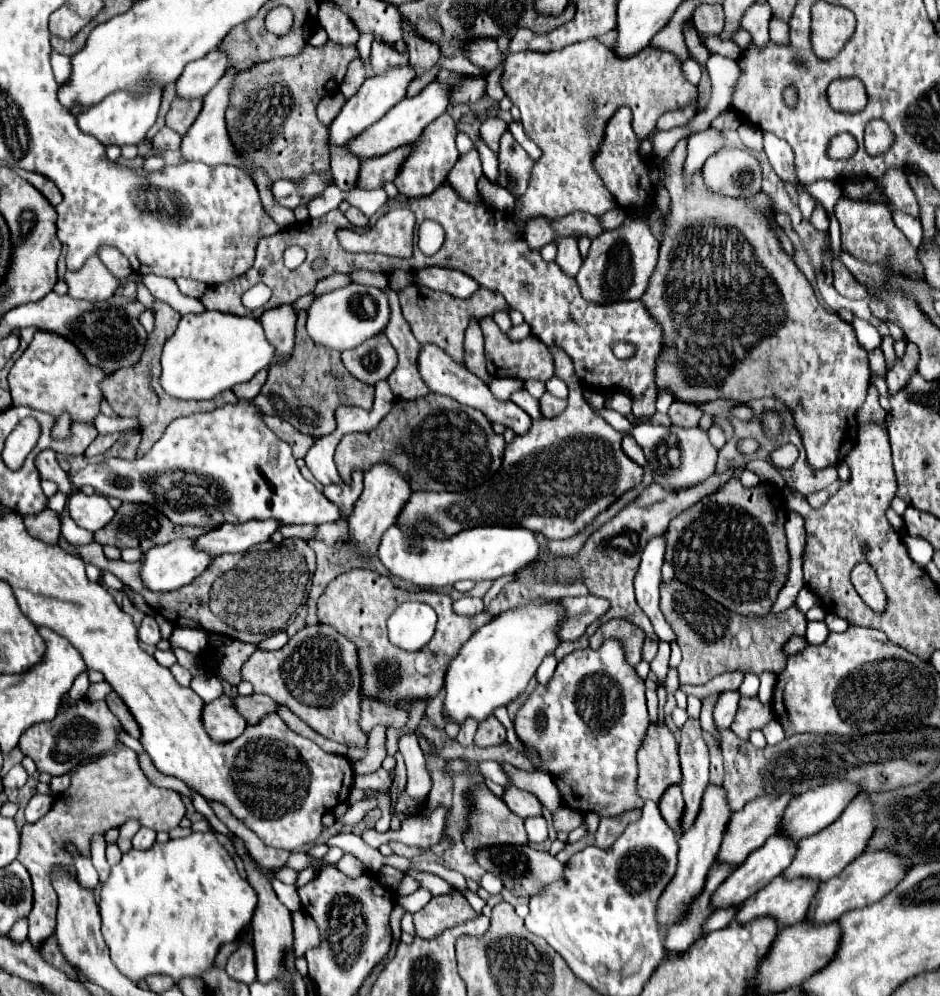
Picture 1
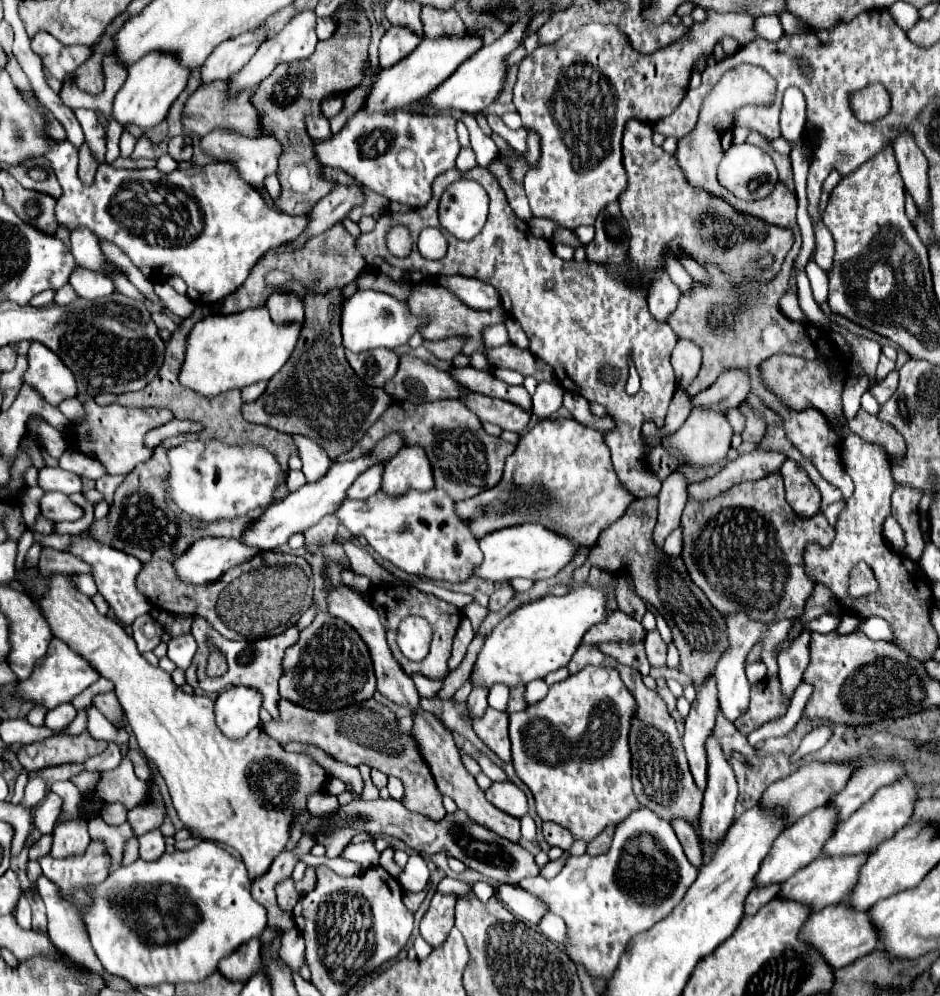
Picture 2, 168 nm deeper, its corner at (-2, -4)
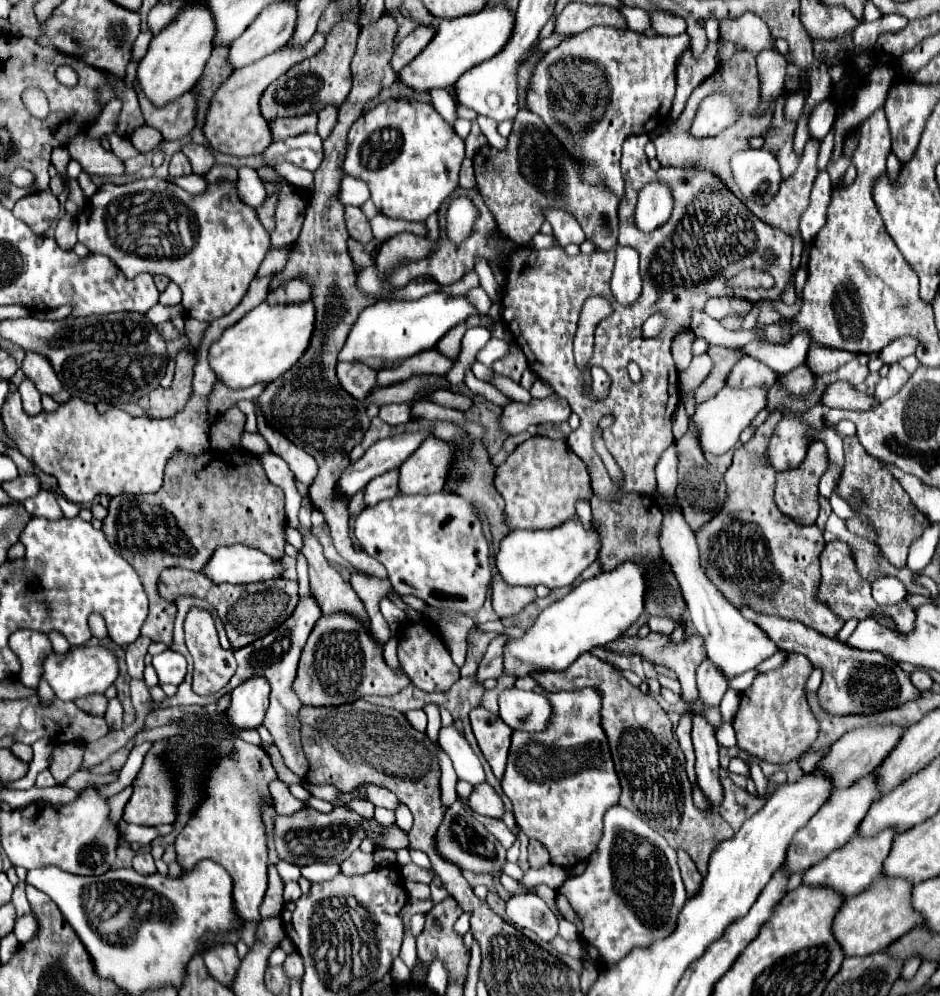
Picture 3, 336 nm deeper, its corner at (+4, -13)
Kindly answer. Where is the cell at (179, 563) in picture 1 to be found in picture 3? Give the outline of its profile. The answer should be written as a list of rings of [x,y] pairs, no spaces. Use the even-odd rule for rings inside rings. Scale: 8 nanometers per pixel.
[[[230,545],[218,547],[202,573],[212,583],[252,583],[282,575],[282,565],[262,551]]]

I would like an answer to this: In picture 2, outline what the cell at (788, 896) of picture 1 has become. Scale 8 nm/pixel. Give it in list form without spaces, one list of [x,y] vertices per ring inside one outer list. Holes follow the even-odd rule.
[[[816,858],[806,868],[798,870],[792,878],[782,882],[780,898],[804,902],[812,906],[814,912],[822,910],[824,906],[838,904],[850,896],[850,890],[854,890],[854,882],[858,882],[858,870],[866,864],[866,858]]]

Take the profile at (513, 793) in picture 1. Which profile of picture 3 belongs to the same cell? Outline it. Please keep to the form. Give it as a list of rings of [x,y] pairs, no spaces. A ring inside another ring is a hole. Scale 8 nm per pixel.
[[[480,783],[474,787],[472,795],[468,797],[472,811],[486,815],[486,817],[494,817],[494,819],[502,819],[504,815],[504,803],[500,799],[500,795],[488,785],[488,783]]]

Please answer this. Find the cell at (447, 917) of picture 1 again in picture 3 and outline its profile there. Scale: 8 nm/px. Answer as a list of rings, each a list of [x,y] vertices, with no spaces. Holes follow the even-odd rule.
[[[452,897],[440,901],[426,913],[426,927],[418,935],[418,959],[430,965],[432,959],[444,959],[450,979],[466,979],[470,955],[462,937],[454,933],[454,921],[462,915]]]

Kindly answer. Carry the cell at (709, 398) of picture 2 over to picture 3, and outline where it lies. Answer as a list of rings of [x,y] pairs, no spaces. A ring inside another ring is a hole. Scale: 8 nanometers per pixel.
[[[744,357],[736,363],[726,377],[728,387],[736,389],[750,389],[750,387],[772,387],[776,383],[776,373],[760,363],[754,357]]]

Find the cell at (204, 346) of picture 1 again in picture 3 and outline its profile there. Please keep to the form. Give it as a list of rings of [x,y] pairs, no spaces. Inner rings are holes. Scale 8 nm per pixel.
[[[306,301],[300,305],[276,305],[276,307],[262,303],[252,311],[248,311],[236,325],[230,325],[222,333],[222,337],[210,345],[208,349],[210,369],[216,373],[218,381],[222,381],[228,389],[246,389],[256,383],[272,383],[284,371],[288,371],[288,367],[292,367],[292,363],[296,363],[300,355],[306,351],[312,335],[312,323],[314,323],[312,301]]]

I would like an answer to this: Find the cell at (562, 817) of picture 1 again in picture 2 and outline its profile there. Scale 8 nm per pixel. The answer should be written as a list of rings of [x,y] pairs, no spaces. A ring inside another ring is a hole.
[[[542,822],[542,836],[546,838],[548,846],[560,846],[562,850],[568,850],[574,842],[574,838],[570,838],[570,832],[566,832],[566,828],[552,822]]]

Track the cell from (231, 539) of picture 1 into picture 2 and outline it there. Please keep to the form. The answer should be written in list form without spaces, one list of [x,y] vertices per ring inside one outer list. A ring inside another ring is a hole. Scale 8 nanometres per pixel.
[[[388,434],[384,436],[370,454],[364,454],[360,456],[358,460],[346,460],[346,462],[334,462],[330,466],[330,470],[326,472],[324,478],[320,478],[318,482],[310,482],[310,484],[304,484],[298,492],[292,492],[288,494],[280,504],[274,504],[270,506],[262,518],[258,518],[246,532],[244,536],[240,538],[242,542],[246,542],[248,546],[258,546],[260,550],[274,550],[276,546],[282,546],[288,542],[288,538],[294,534],[294,532],[304,532],[308,530],[310,526],[314,526],[320,518],[328,516],[328,514],[334,514],[334,510],[338,510],[338,506],[348,498],[346,492],[348,488],[352,486],[352,482],[370,466],[374,464],[384,464],[388,462],[390,458],[394,458],[394,454],[398,454],[398,450],[404,448],[404,436],[402,434]]]

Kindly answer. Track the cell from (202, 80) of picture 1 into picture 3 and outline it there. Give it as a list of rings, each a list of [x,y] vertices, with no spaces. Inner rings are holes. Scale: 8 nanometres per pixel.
[[[276,3],[276,7],[268,7],[262,11],[234,43],[228,51],[228,67],[232,71],[246,67],[268,53],[284,47],[288,35],[292,35],[292,25],[296,19],[296,7],[284,7],[284,3]]]

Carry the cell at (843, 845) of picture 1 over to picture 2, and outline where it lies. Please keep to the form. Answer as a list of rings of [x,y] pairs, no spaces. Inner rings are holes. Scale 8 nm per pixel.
[[[904,778],[902,782],[898,780],[878,790],[870,802],[866,802],[860,810],[856,810],[848,820],[844,820],[836,828],[836,834],[824,846],[824,854],[826,856],[846,856],[846,854],[860,854],[860,852],[876,850],[878,844],[892,838],[900,828],[904,828],[910,822],[916,800],[918,800],[918,794],[916,794],[916,786],[912,778]]]

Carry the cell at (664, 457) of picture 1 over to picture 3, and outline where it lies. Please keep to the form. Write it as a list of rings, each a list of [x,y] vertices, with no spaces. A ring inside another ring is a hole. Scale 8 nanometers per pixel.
[[[724,387],[712,399],[708,399],[700,407],[696,407],[696,413],[692,417],[696,431],[698,431],[700,449],[704,453],[712,453],[712,455],[722,455],[722,453],[730,451],[736,445],[740,433],[750,425],[750,421],[764,407],[766,407],[766,389],[764,387],[756,387],[756,389]]]

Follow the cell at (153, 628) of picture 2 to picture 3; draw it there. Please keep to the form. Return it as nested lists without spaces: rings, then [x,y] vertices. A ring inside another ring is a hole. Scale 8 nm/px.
[[[138,637],[134,643],[128,645],[126,649],[126,663],[128,663],[128,673],[130,677],[142,677],[144,673],[144,657],[148,653],[148,645],[152,643],[152,639],[148,637]]]

